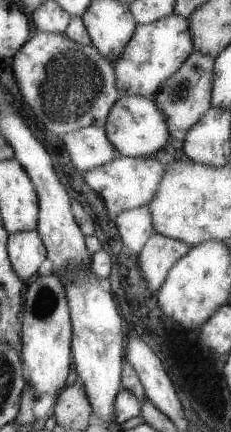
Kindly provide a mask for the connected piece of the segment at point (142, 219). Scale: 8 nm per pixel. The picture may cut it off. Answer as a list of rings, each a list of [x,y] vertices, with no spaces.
[[[141,205],[136,208],[128,209],[127,211],[118,213],[112,219],[118,232],[118,235],[121,241],[124,243],[124,246],[132,251],[133,253],[138,253],[141,249],[141,246],[145,243],[145,240],[154,233],[152,228],[152,219],[151,214],[149,213],[148,207]]]

